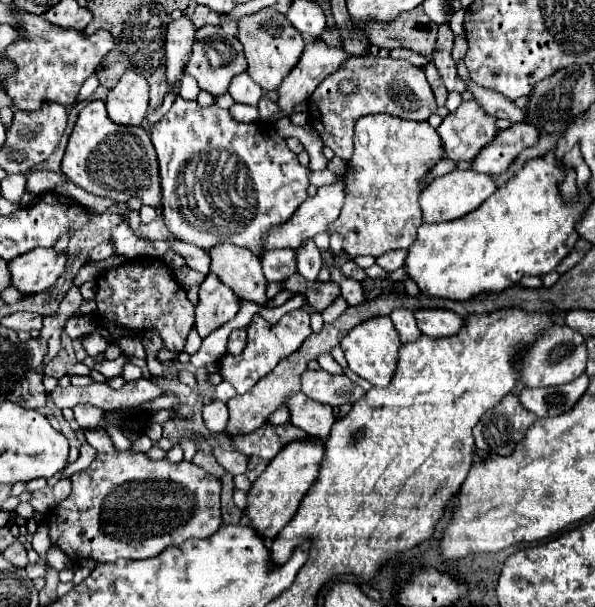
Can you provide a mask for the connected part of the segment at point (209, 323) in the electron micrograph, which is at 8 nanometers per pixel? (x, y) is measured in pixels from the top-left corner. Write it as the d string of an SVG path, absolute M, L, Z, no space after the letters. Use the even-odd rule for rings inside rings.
M213 274L199 286L199 302L195 306L195 330L201 338L207 338L213 330L229 322L239 310L239 298L221 284Z

